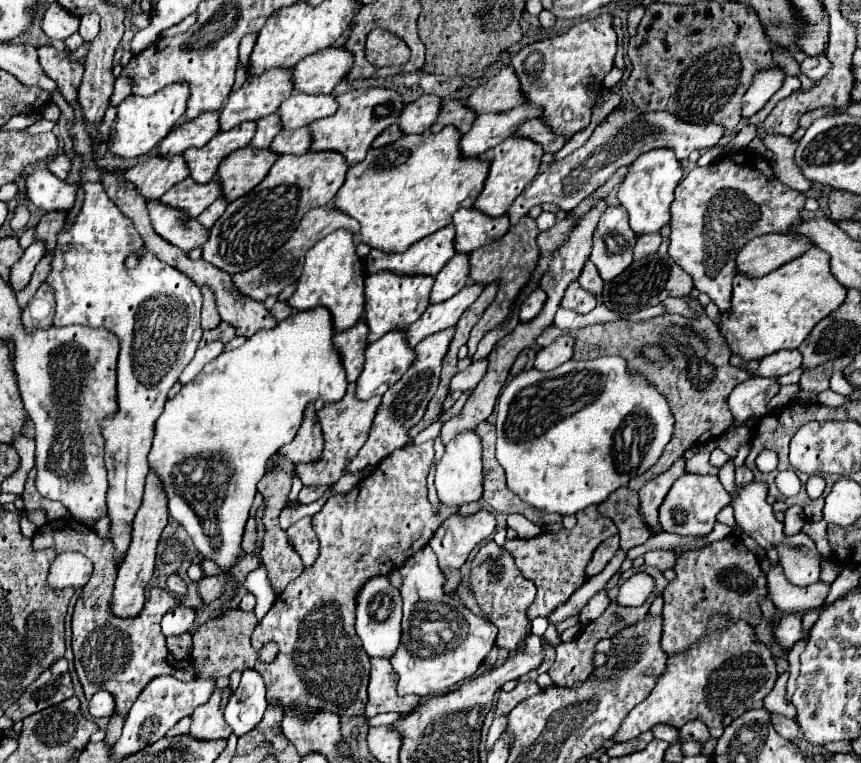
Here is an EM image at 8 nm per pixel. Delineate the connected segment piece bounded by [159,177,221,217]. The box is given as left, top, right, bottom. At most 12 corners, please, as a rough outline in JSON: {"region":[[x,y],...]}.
{"region":[[191,177],[159,199],[165,207],[197,217],[219,197],[217,181],[197,185]]}

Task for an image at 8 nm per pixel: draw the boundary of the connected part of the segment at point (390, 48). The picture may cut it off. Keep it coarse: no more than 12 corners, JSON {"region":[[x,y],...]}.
{"region":[[385,29],[367,35],[373,65],[405,65],[409,49]]}

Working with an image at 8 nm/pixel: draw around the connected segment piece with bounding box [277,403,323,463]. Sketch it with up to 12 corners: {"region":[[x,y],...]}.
{"region":[[309,403],[295,439],[279,455],[293,463],[317,461],[321,425]]}

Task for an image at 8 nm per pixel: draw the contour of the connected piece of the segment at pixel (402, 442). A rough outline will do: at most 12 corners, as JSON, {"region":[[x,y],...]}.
{"region":[[453,327],[421,341],[377,407],[345,473],[411,445],[439,385]]}

